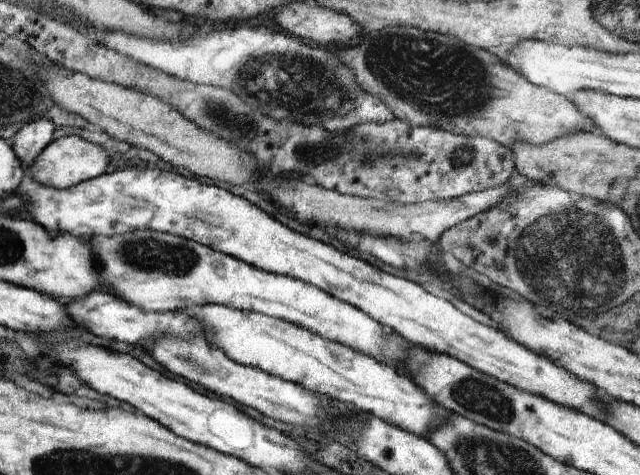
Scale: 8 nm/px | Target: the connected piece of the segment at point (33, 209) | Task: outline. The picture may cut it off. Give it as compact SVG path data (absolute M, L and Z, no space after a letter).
M134 167L134 169L120 169L114 173L106 171L104 175L95 177L93 180L86 180L81 184L73 185L72 188L59 190L39 185L31 176L29 169L26 168L20 189L25 201L28 202L25 205L27 217L38 222L52 234L69 233L82 237L110 237L118 234L126 235L134 230L148 229L182 235L192 241L202 241L202 245L210 245L212 249L230 253L232 257L242 257L242 261L246 261L250 265L258 265L258 269L318 286L318 289L366 312L389 331L402 335L408 343L413 343L414 346L458 358L458 361L466 362L470 367L522 391L545 397L554 403L572 409L579 409L600 421L609 420L606 401L598 397L600 391L592 383L578 379L570 371L562 369L548 358L523 346L516 339L508 337L502 330L475 321L472 317L460 312L448 300L432 295L430 291L424 290L416 283L394 276L390 272L384 272L384 270L380 270L380 267L362 258L350 257L350 255L334 249L332 245L316 241L316 238L310 239L310 237L294 233L286 225L278 223L276 219L272 219L270 215L260 211L258 207L250 205L246 199L236 197L220 187L202 185L196 179L186 179L172 171L136 169Z

